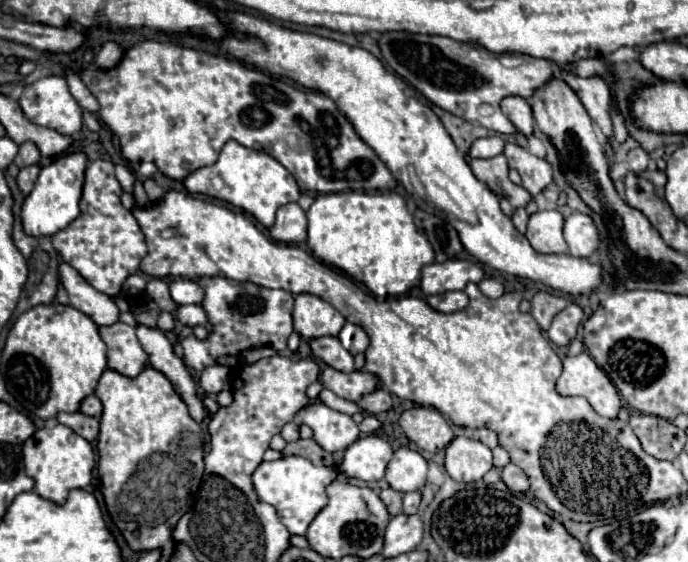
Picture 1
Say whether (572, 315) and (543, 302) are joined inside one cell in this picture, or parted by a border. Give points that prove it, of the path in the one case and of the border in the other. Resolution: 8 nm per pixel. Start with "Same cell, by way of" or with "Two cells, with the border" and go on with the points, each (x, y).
Two cells, with the border (546, 333), (554, 317), (569, 305), (570, 300)

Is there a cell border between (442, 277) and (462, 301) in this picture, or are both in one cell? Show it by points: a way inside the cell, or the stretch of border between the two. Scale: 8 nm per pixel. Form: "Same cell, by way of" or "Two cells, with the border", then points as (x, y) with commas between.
Two cells, with the border (425, 296), (445, 293), (446, 291), (464, 290)

